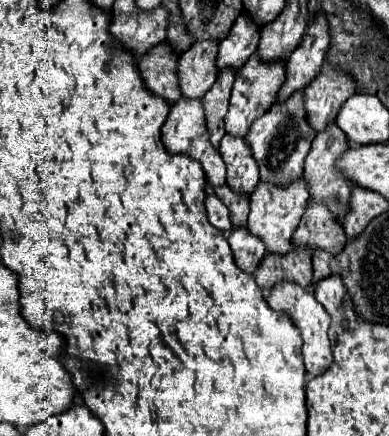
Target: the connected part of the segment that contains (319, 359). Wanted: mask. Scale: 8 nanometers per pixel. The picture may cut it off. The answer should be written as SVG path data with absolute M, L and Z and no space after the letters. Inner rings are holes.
M278 283L276 287L272 287L266 293L266 303L274 309L274 311L282 311L290 317L290 321L298 327L300 337L304 339L304 365L306 365L306 373L312 377L318 377L320 373L324 373L334 357L332 357L332 349L330 349L330 341L328 341L328 325L330 325L330 315L324 311L324 307L318 305L318 301L314 299L314 295L308 289L302 289L296 283Z

